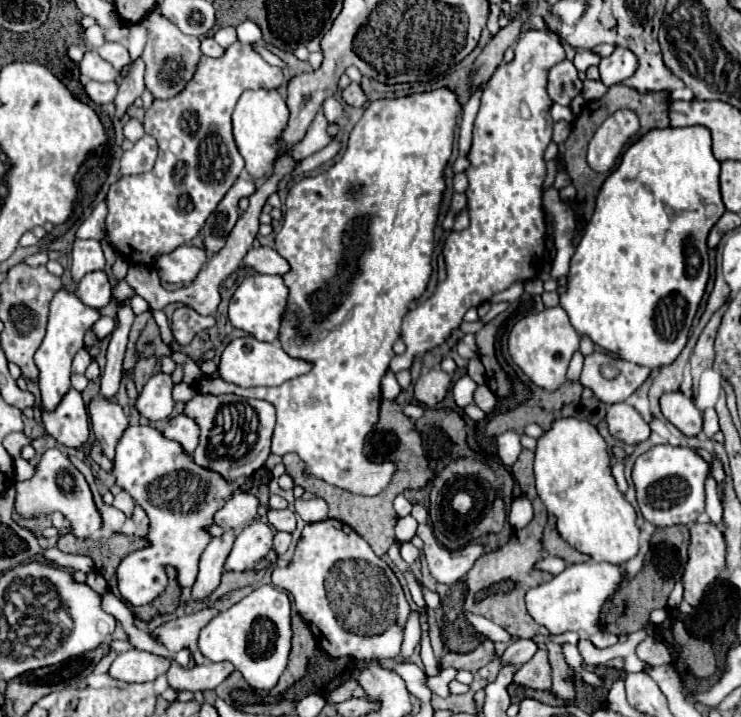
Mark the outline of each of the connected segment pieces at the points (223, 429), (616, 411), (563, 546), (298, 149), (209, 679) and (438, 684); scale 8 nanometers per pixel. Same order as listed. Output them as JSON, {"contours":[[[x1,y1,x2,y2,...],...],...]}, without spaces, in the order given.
{"contours":[[[197,392,185,406,185,414,199,422,201,436,193,458,199,466,217,470,227,480,247,478,259,470,271,454,271,436,275,428,273,404,257,398,243,398,235,394,201,394]],[[619,402,613,404,607,410,607,424,609,424,609,432,619,438,625,444,639,444,645,442,651,434,649,424,643,420,643,416,629,404]],[[551,514,549,522,545,526,545,536,543,536,543,548,545,548,545,552,551,554,551,556,559,556,565,562,589,562,591,556,585,556,583,552,577,552,573,546,569,546,561,538,561,534,555,528,555,522,557,522,557,518]],[[319,110,317,116,313,118,311,126,307,128,305,138,299,140,299,142,291,148,291,152,289,152,291,158,293,158,295,162,299,162,299,160,303,160,303,158,307,158,307,156,323,150,323,148,333,140,333,138,327,134,325,128,327,128,327,120,325,120,323,112]],[[173,658,171,662,173,666,167,672,169,686,177,690,191,690,191,692,215,690,235,670,233,664,229,662,205,662,189,670,183,670,181,666,177,666]],[[445,668,445,670,441,670,437,676,433,676,433,678,429,678,429,682,427,682,427,686,435,692,435,694,439,694,441,698,447,698,447,696,451,696,451,692,449,692,449,682,455,678,455,668]]]}

